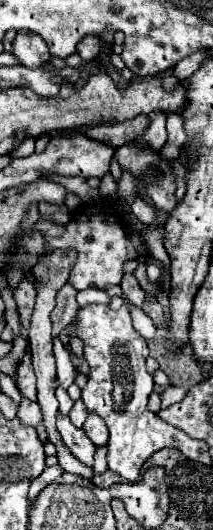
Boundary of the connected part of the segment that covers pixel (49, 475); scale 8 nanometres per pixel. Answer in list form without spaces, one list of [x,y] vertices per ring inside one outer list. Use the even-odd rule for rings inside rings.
[[[52,466],[52,468],[46,468],[32,484],[30,484],[30,492],[28,492],[28,498],[30,498],[30,502],[34,502],[34,498],[50,484],[50,482],[54,482],[58,476],[62,476],[62,468],[60,466]]]

